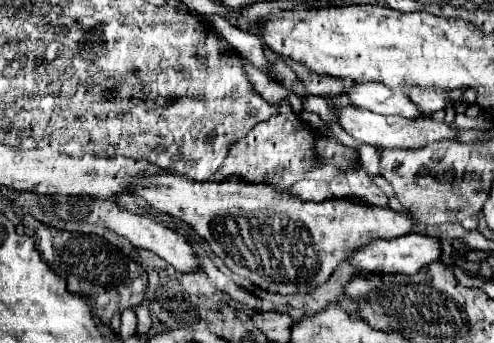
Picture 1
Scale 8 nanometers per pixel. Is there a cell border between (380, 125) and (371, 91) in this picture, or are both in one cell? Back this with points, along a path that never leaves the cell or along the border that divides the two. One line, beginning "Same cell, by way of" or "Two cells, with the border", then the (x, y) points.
Two cells, with the border (350, 105), (370, 110), (370, 112), (375, 112), (376, 114), (403, 116), (407, 119), (418, 119), (418, 116), (421, 115)

